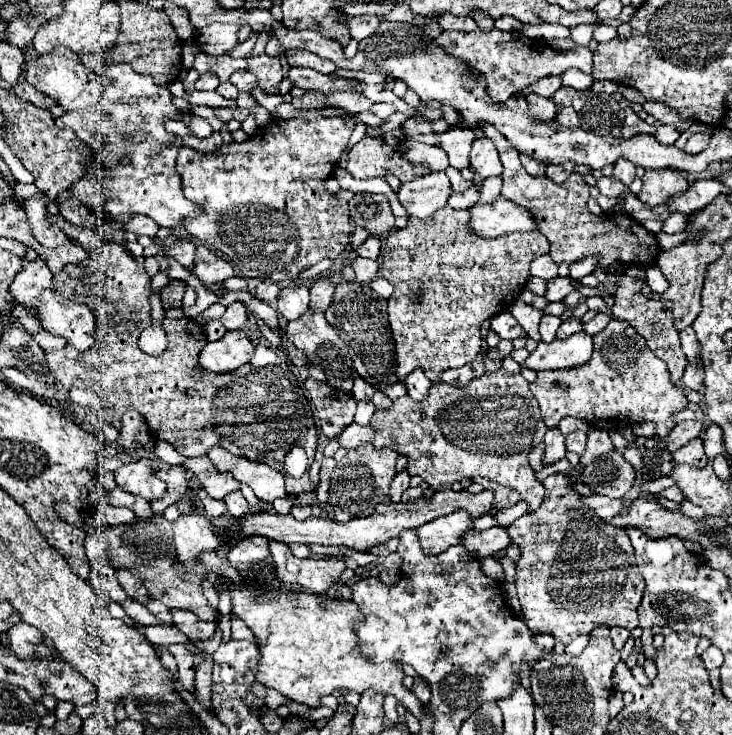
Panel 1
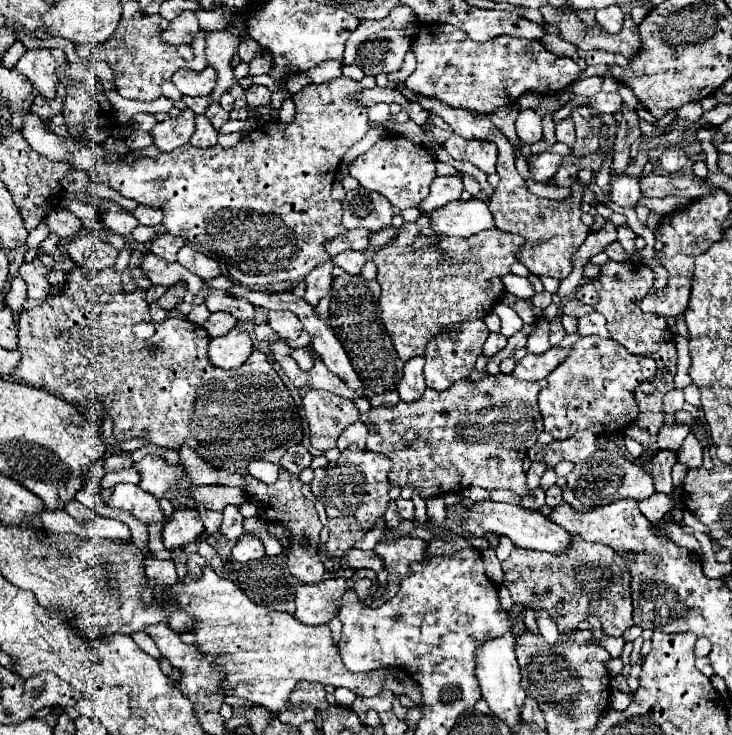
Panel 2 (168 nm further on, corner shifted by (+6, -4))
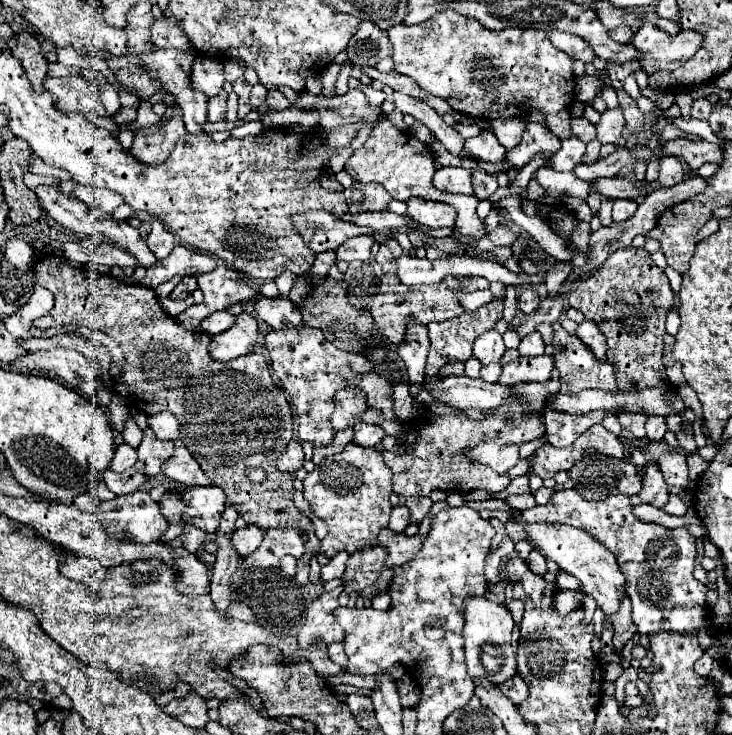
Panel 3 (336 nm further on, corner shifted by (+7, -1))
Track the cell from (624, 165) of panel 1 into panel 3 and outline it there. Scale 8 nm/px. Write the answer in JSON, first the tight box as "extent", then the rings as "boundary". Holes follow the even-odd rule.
{"extent":[612,199,638,223],"boundary":[[[616,199],[614,201],[614,211],[612,211],[612,219],[614,223],[622,223],[626,219],[630,219],[638,209],[638,203],[634,199]]]}

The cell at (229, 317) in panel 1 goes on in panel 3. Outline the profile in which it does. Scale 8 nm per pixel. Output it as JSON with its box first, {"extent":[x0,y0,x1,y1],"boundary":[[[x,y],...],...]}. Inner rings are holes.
{"extent":[200,311,236,335],"boundary":[[[216,311],[216,313],[208,315],[208,317],[202,321],[200,329],[202,329],[204,333],[208,333],[208,335],[216,335],[216,333],[222,333],[222,331],[226,331],[228,327],[232,327],[234,321],[236,321],[236,317],[230,315],[228,311]]]}

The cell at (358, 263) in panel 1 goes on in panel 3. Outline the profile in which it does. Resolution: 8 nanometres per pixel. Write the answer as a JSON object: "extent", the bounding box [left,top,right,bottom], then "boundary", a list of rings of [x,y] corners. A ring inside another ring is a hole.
{"extent":[336,235,374,261],"boundary":[[[360,235],[360,237],[348,239],[346,243],[342,243],[336,249],[338,261],[366,261],[366,259],[370,259],[372,243],[374,243],[372,235]]]}

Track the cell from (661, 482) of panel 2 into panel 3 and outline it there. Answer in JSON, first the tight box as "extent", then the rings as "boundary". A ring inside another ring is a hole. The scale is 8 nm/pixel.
{"extent":[640,463,668,509],"boundary":[[[650,463],[646,467],[640,497],[642,497],[642,503],[648,503],[658,509],[662,509],[668,503],[668,485],[664,483],[664,477],[656,463]]]}

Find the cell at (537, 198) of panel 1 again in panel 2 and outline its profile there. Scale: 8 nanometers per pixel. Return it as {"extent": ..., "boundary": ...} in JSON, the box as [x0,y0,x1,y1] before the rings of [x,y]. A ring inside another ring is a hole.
{"extent":[397,84,587,278],"boundary":[[[397,84],[397,86],[405,94],[407,100],[417,100],[425,110],[441,116],[451,126],[453,132],[459,132],[459,136],[465,136],[469,140],[473,140],[473,138],[493,140],[497,144],[497,152],[499,152],[497,174],[499,174],[500,181],[493,196],[489,198],[489,208],[493,210],[493,214],[497,214],[497,228],[513,232],[513,234],[521,234],[527,240],[527,244],[517,252],[517,260],[523,262],[525,266],[529,266],[529,270],[533,274],[555,276],[555,278],[569,276],[573,270],[573,254],[587,238],[587,232],[577,230],[577,226],[585,226],[581,222],[581,196],[585,192],[585,186],[581,182],[573,182],[571,196],[567,196],[563,200],[547,200],[547,198],[539,198],[539,196],[531,194],[515,168],[513,146],[495,128],[495,124],[491,120],[475,118],[467,110],[457,110],[457,108],[445,106],[443,102],[437,102],[435,98],[417,98],[417,94],[409,92],[409,88],[405,88],[403,84]]]}

